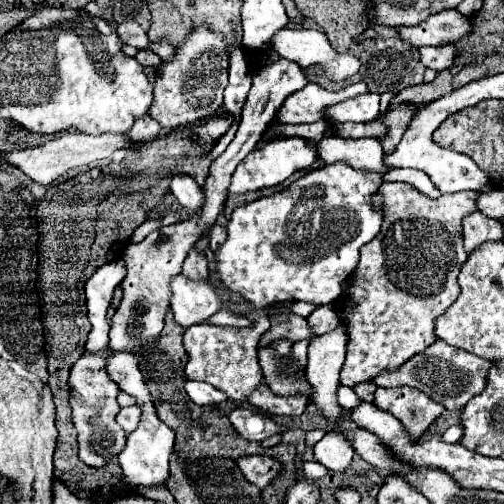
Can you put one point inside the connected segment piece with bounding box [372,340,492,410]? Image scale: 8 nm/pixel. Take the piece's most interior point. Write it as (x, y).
(452, 377)

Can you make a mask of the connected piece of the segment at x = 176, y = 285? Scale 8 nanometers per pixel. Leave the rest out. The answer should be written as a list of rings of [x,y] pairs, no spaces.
[[[182,274],[172,282],[172,310],[180,326],[188,328],[202,324],[210,314],[220,310],[224,296],[220,298],[216,286],[206,278],[206,282],[190,282]]]

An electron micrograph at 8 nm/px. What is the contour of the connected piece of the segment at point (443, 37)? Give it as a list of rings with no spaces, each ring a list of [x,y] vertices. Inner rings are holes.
[[[442,10],[418,26],[400,26],[398,30],[412,46],[442,46],[466,38],[472,32],[472,22],[458,10]]]

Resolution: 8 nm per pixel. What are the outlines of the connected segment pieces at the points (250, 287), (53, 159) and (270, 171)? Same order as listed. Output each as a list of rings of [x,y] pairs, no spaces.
[[[338,162],[308,172],[282,192],[258,198],[236,208],[226,226],[228,240],[216,252],[216,270],[224,288],[242,294],[256,308],[286,300],[302,300],[318,306],[334,302],[342,294],[340,284],[358,264],[358,250],[380,230],[382,214],[372,204],[372,194],[380,184],[382,174],[360,172],[344,162]]]
[[[62,132],[62,136],[42,144],[42,146],[34,146],[34,148],[22,148],[22,150],[14,150],[14,152],[4,152],[2,158],[10,164],[20,168],[26,176],[30,176],[36,184],[42,186],[50,186],[50,182],[58,180],[62,174],[66,174],[72,168],[90,164],[94,160],[102,160],[102,158],[110,158],[110,154],[118,148],[126,148],[130,146],[130,138],[128,134],[106,134],[106,136],[90,136],[90,134],[82,134],[82,132]]]
[[[274,138],[262,150],[252,150],[244,162],[238,164],[238,168],[232,174],[232,182],[228,186],[228,194],[246,194],[262,188],[270,188],[276,184],[282,184],[290,174],[302,168],[310,168],[316,162],[318,154],[314,150],[314,144],[310,144],[304,138]]]

